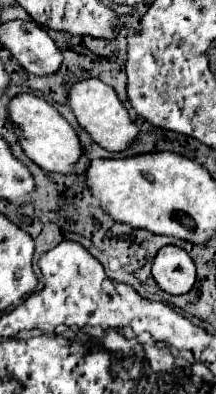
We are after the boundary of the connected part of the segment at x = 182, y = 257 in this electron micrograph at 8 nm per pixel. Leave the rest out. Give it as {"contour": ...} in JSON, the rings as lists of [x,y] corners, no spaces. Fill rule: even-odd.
{"contour":[[[164,246],[152,264],[152,276],[168,294],[186,294],[196,282],[196,266],[186,250]]]}

